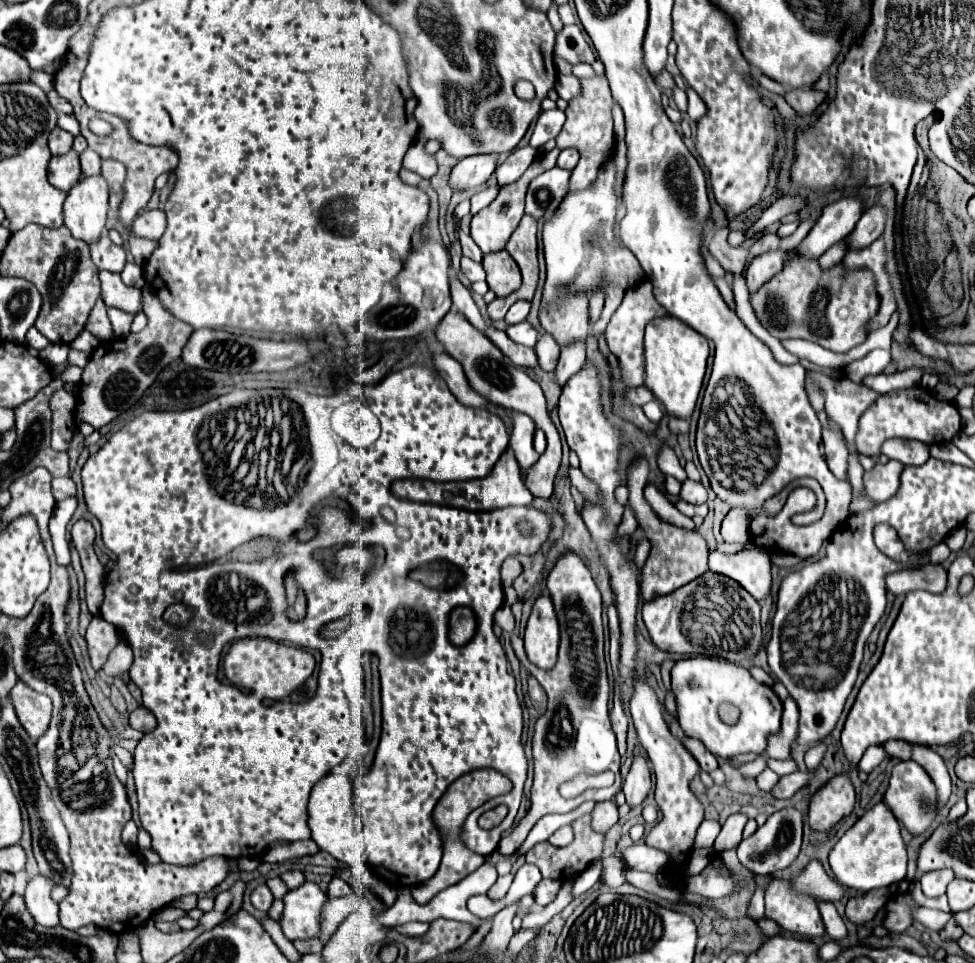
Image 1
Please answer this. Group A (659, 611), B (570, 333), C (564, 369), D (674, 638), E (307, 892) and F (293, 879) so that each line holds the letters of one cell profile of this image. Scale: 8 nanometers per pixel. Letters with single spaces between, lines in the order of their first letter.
A D
B
C
E
F

